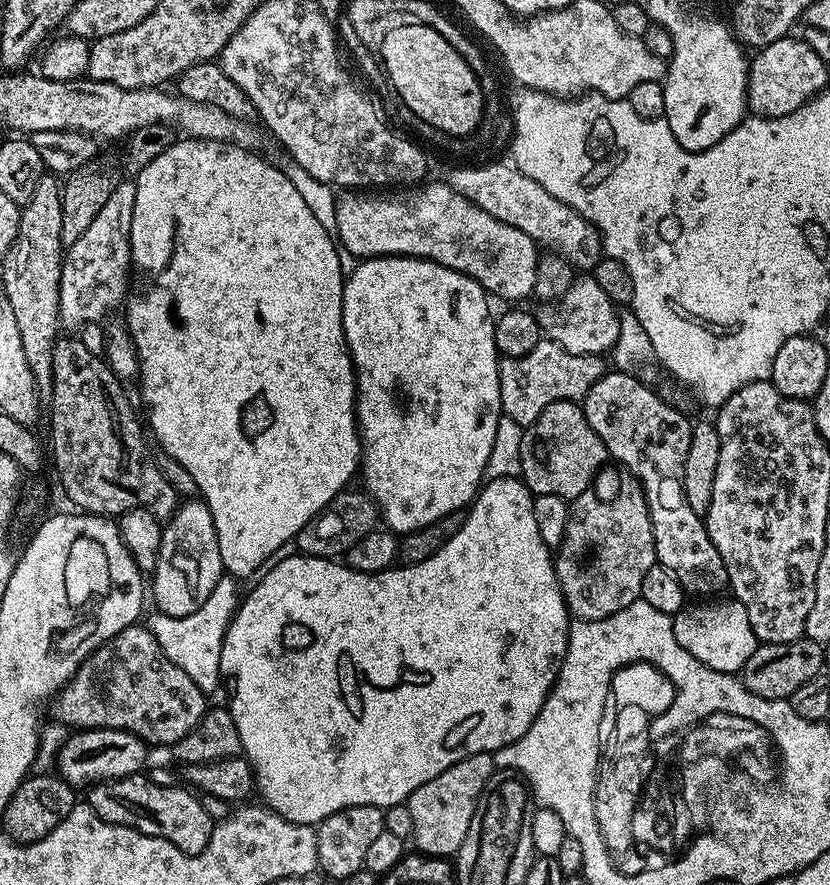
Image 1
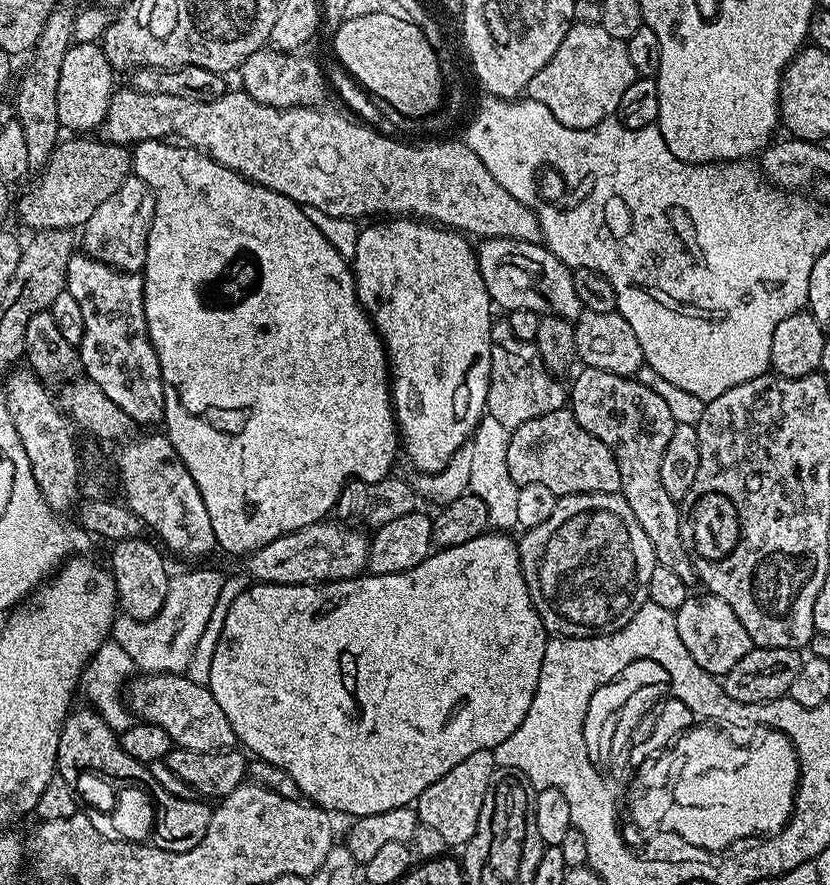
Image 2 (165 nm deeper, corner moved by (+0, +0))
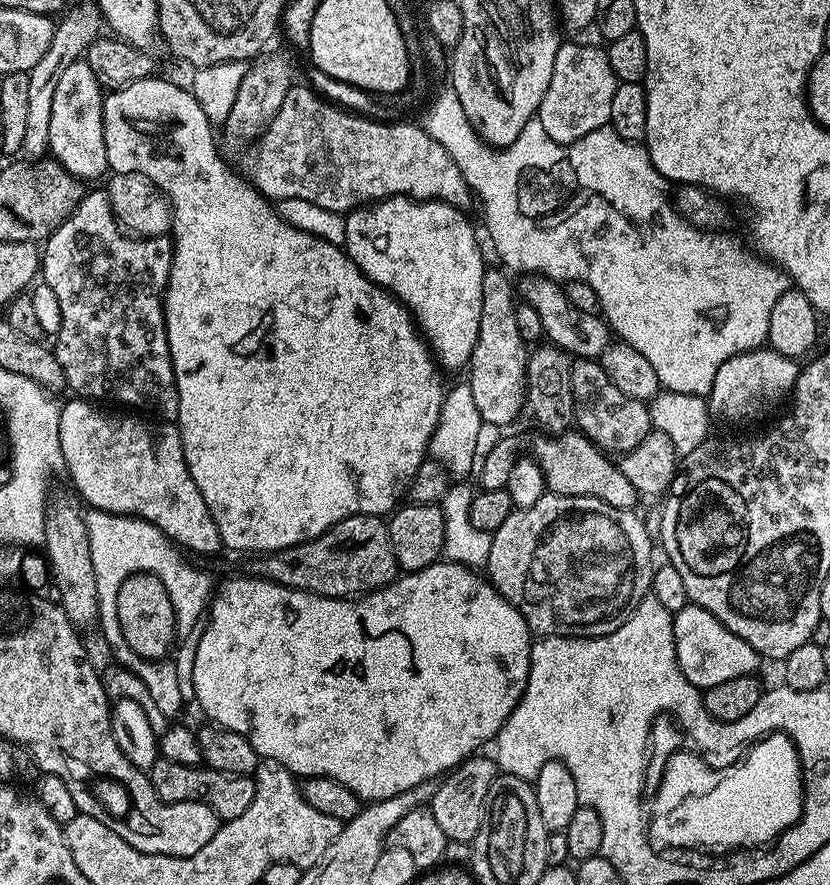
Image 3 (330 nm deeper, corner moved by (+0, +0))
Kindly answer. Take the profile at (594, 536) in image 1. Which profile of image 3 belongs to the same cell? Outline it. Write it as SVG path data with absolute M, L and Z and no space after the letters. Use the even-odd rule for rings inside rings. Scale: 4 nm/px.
M546 494L542 498L538 498L538 502L534 502L534 506L529 508L518 508L515 509L511 514L510 518L506 518L506 522L502 522L502 526L498 526L496 532L491 533L492 541L490 542L490 556L488 565L486 567L487 579L492 581L492 585L495 586L500 593L509 601L511 604L519 610L522 614L522 618L528 623L528 631L535 634L537 637L542 636L605 636L610 634L612 629L617 624L623 624L625 620L630 618L630 614L638 606L638 602L642 602L644 596L649 595L652 586L652 574L654 571L654 559L652 560L652 544L654 548L654 540L648 537L648 528L643 524L642 521L636 517L637 513L631 508L619 508L618 506L606 506L606 502L602 502L598 498L586 498L585 496L558 496L555 494Z

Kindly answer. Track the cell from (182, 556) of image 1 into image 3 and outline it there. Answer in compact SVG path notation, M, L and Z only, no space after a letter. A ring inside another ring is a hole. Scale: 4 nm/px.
M72 398L68 405L65 403L60 409L58 438L62 446L64 468L72 479L73 486L76 487L75 495L85 505L88 503L89 509L98 512L135 514L141 520L149 520L155 528L162 530L173 544L189 553L208 554L221 551L218 526L194 478L190 478L190 470L186 466L184 457L184 447L180 441L180 429L175 423L157 422L155 419L141 418L136 414L123 416L120 412L107 412L96 404L99 403L88 398Z

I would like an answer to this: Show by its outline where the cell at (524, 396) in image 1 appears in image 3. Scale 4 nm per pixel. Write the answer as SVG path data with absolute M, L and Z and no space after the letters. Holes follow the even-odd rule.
M489 267L482 278L482 320L478 322L478 342L474 342L474 354L466 369L466 383L474 394L478 414L486 423L493 423L500 429L507 429L526 408L526 381L528 378L528 353L522 334L518 334L518 321L514 318L517 306L514 296L514 284L508 281L509 273L503 267Z

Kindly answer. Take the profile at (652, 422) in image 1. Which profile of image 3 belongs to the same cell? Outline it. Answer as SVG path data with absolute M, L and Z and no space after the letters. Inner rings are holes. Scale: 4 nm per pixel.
M576 358L572 361L570 382L574 386L575 427L610 454L623 454L634 450L654 429L648 413L648 404L643 400L622 394L614 382L604 373L604 367L592 358Z

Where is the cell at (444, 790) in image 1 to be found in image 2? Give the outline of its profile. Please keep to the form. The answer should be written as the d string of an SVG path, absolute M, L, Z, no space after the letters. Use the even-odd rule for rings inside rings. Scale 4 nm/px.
M493 749L478 750L478 754L470 754L450 774L442 774L438 782L426 786L422 794L414 801L417 816L421 825L432 832L437 832L448 844L463 846L470 838L474 838L474 830L478 830L478 814L482 814L482 802L486 802L486 790L492 785L492 775L496 766L496 753Z

